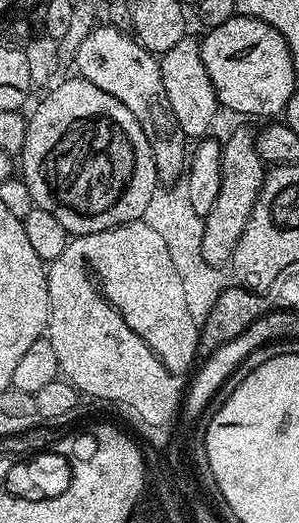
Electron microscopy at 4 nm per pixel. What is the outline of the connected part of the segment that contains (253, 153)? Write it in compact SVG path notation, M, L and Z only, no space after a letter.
M235 129L228 135L227 141L222 142L223 158L221 159L221 191L217 191L217 199L213 207L203 219L203 238L201 239L201 251L210 265L226 266L231 260L233 251L241 239L241 231L245 231L245 223L249 223L249 215L259 198L259 192L263 186L265 176L265 163L255 146L256 134L247 129Z

